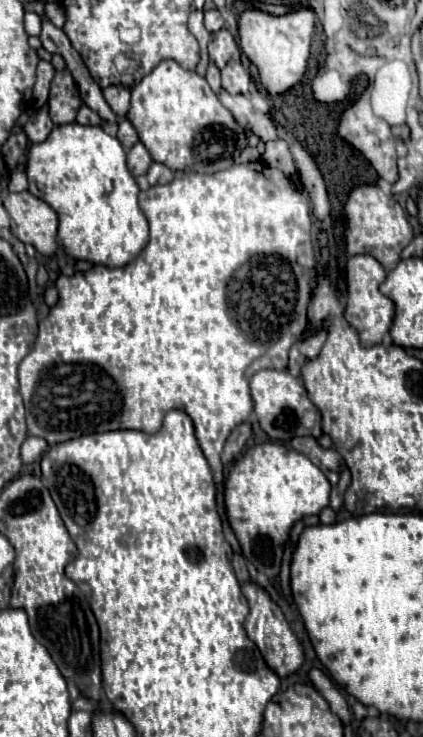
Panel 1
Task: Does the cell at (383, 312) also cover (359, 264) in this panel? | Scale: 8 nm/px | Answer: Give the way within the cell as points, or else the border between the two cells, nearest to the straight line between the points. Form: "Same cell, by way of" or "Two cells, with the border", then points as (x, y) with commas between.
Same cell, by way of (386, 309), (386, 303), (369, 303)

